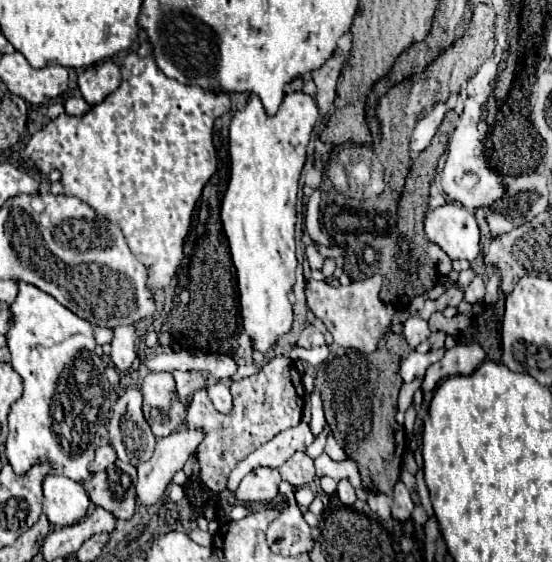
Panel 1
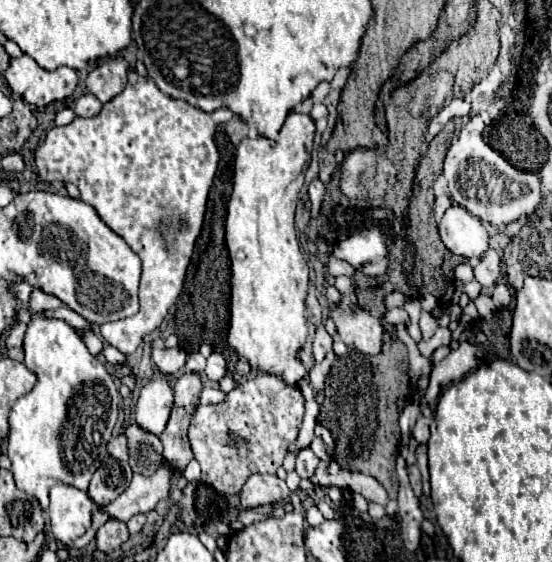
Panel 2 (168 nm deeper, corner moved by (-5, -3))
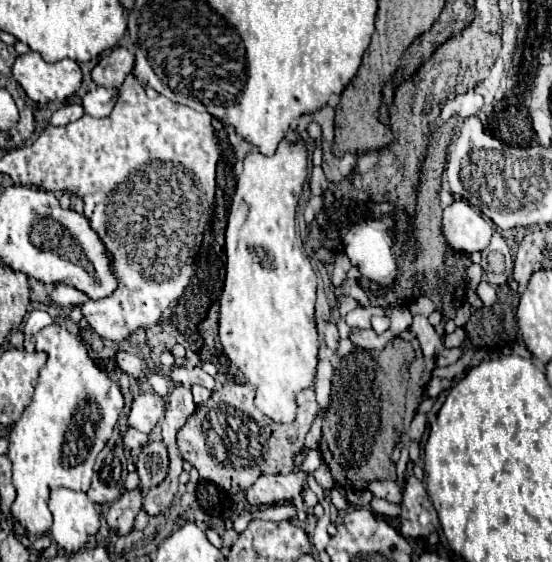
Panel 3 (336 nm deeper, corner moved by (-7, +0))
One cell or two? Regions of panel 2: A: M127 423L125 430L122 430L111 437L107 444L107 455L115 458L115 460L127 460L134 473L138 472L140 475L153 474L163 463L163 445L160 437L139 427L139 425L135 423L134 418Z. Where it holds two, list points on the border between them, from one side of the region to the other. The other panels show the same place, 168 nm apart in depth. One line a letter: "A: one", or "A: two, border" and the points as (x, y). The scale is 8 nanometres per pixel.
A: two, border (122, 431), (127, 446), (127, 460)

